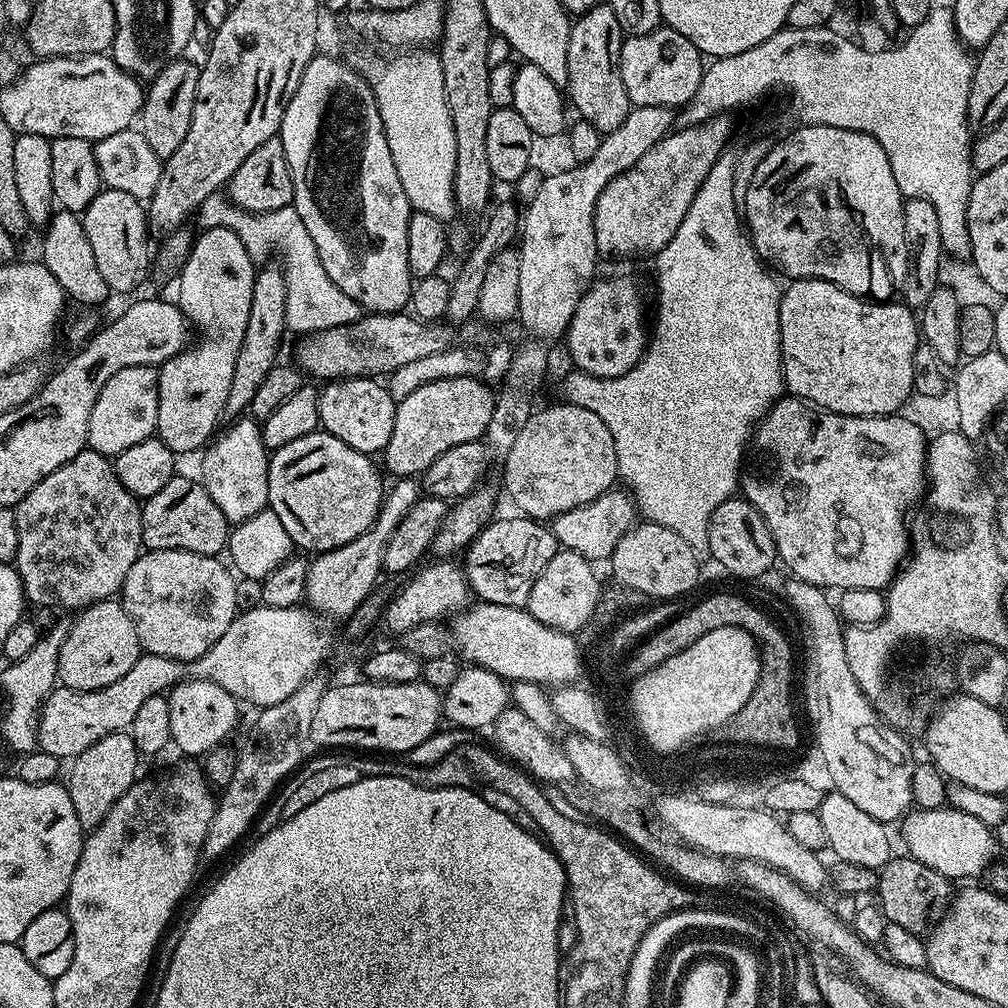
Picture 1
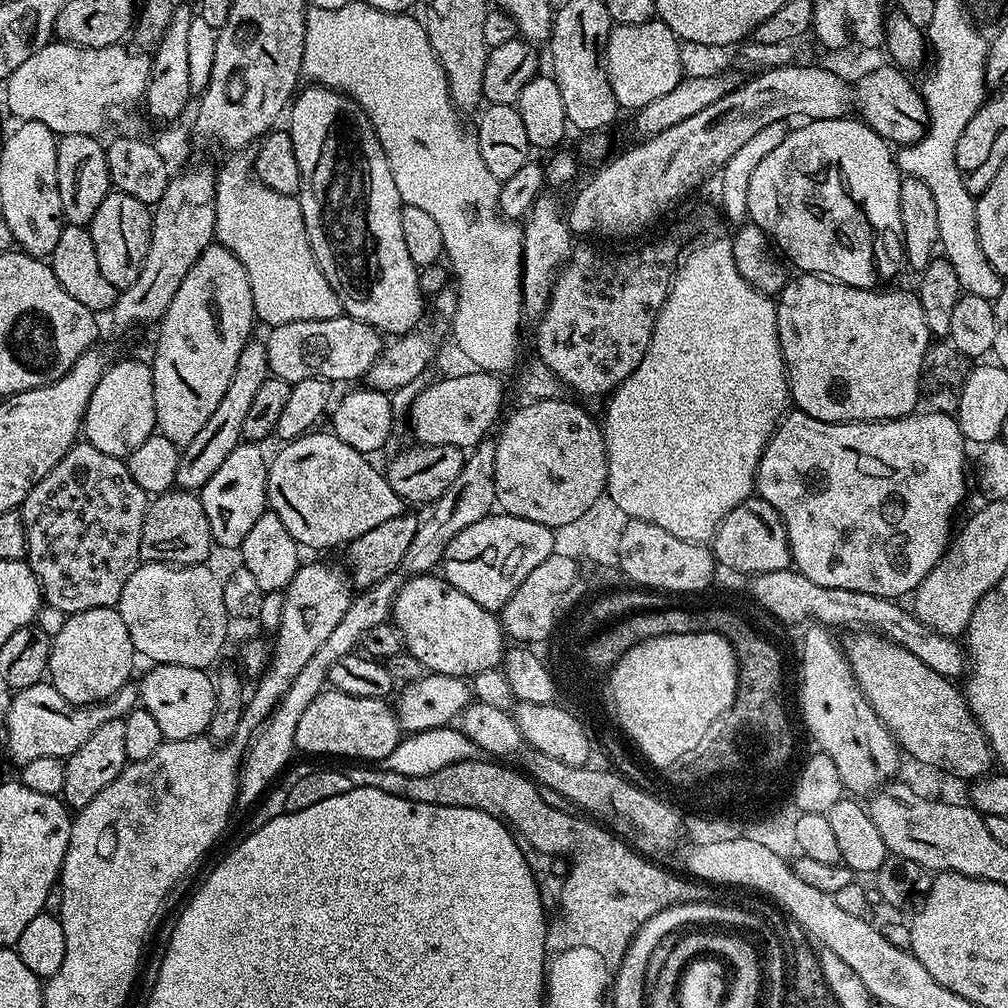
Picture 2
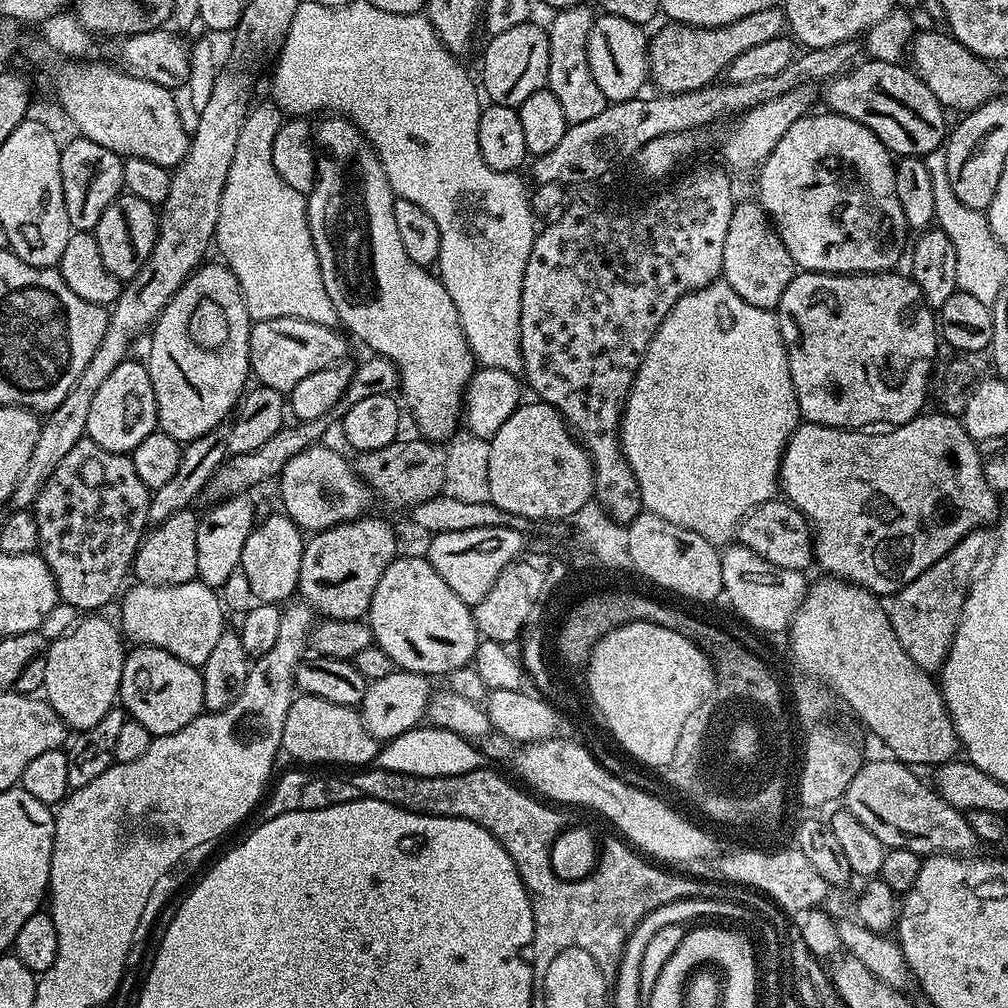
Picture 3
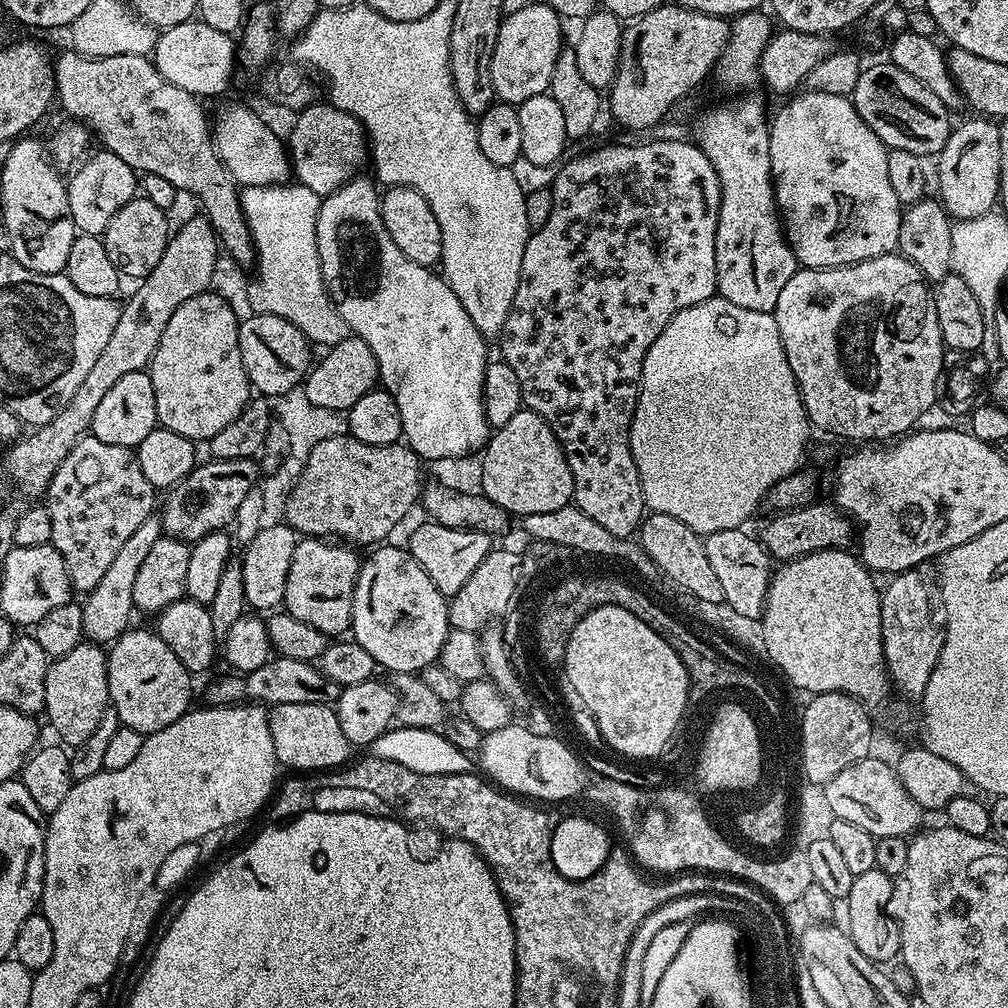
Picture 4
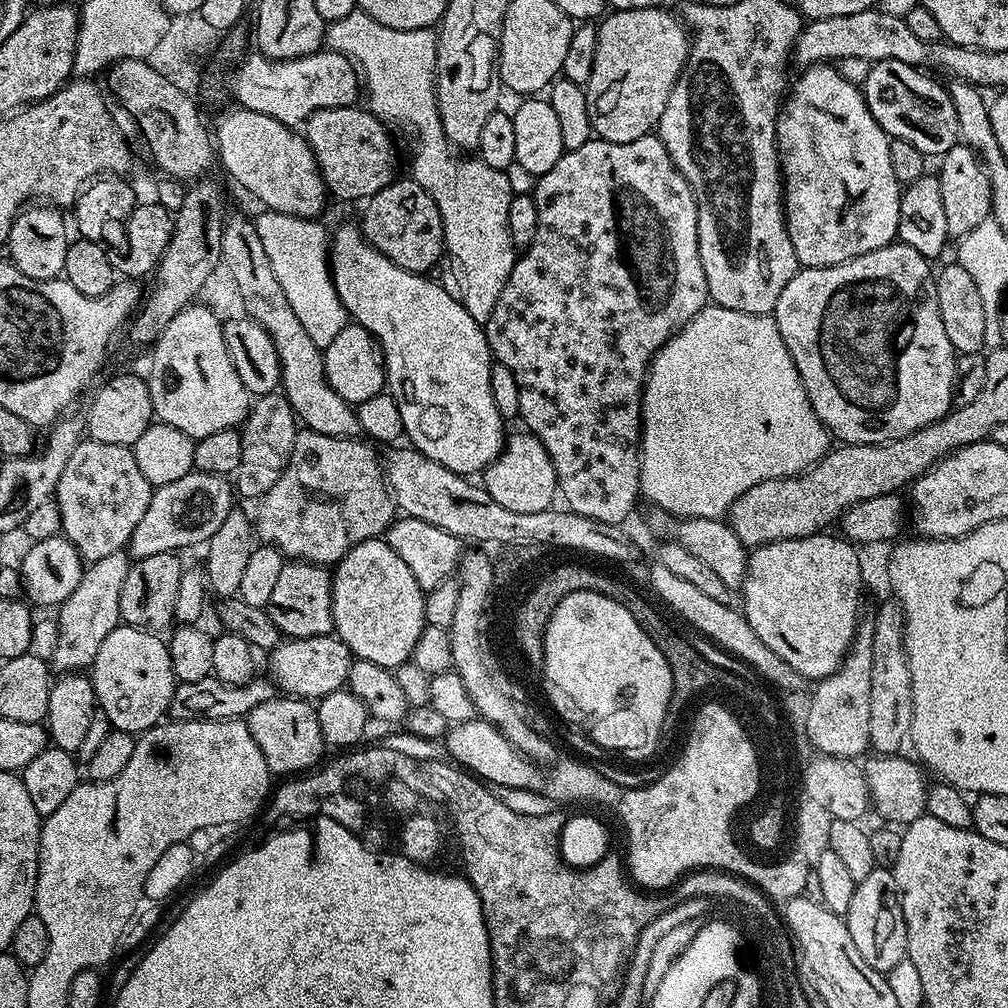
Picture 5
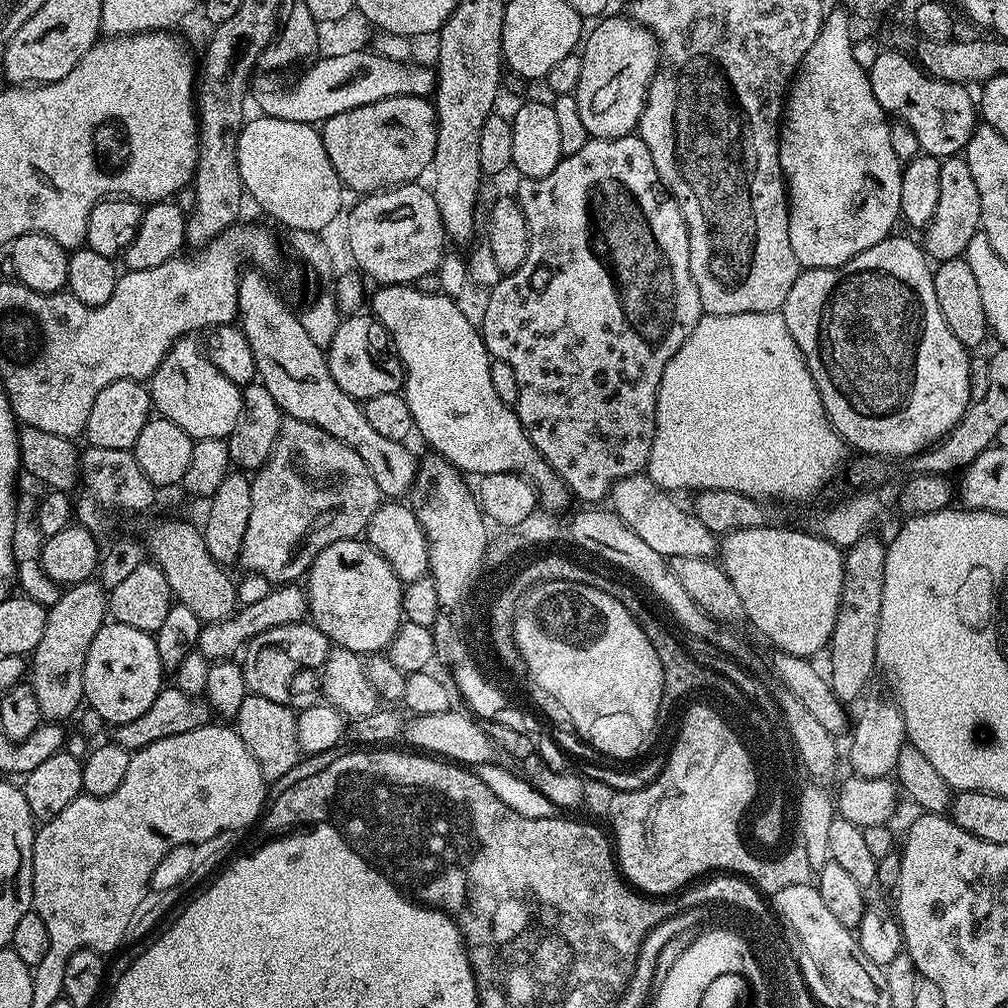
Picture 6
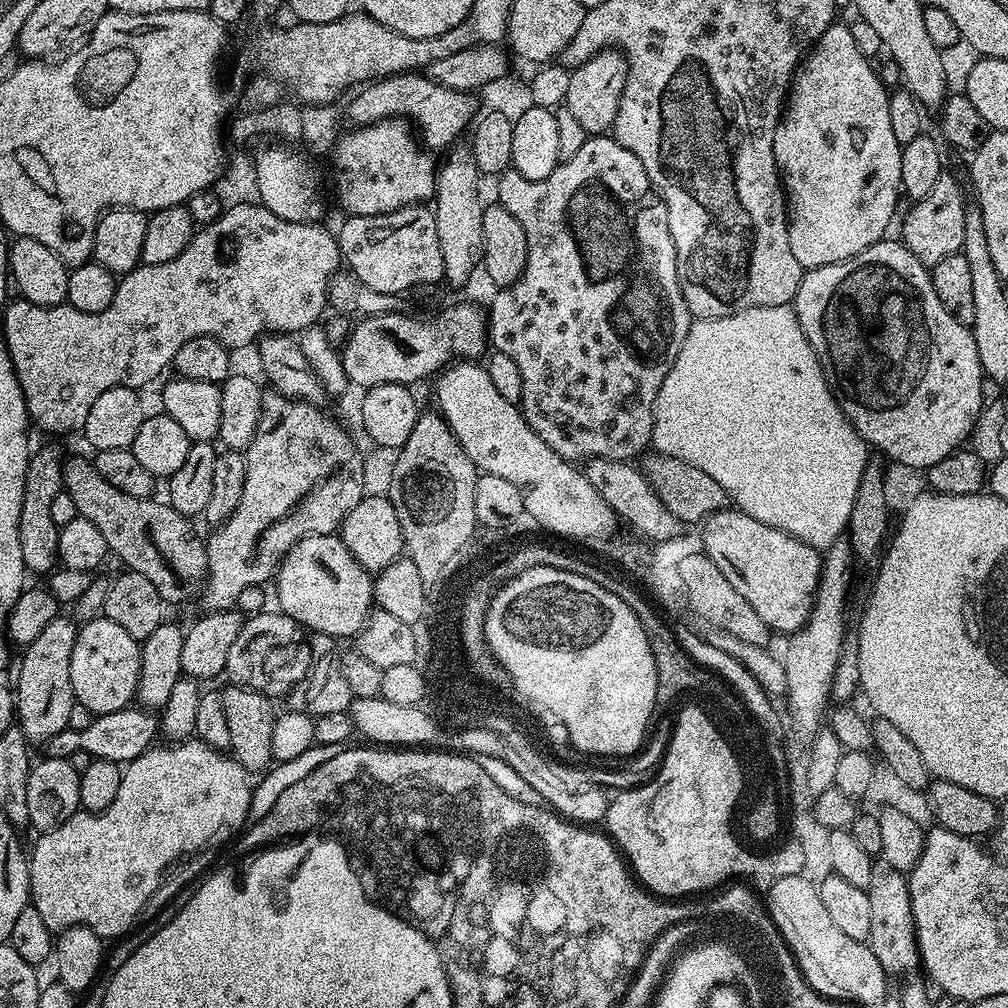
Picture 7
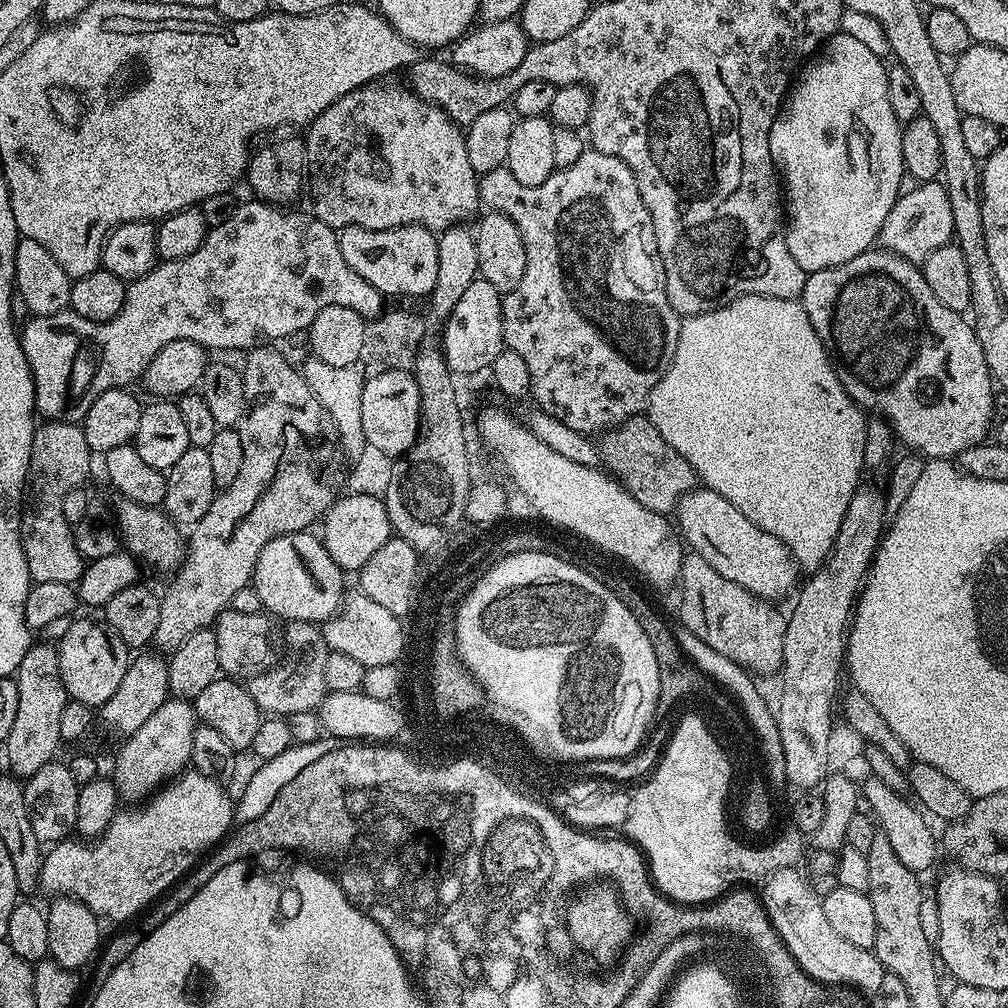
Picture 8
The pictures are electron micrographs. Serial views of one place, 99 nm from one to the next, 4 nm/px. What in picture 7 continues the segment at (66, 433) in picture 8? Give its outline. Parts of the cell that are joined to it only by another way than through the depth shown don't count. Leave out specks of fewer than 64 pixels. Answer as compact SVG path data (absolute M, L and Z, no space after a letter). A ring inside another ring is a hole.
M40 448L31 453L26 482L24 483L24 497L22 498L22 518L20 519L20 541L22 542L22 558L24 567L29 573L44 572L48 574L57 567L58 538L60 529L56 527L54 518L50 518L50 502L54 502L54 494L64 488L64 469L62 455L56 448Z

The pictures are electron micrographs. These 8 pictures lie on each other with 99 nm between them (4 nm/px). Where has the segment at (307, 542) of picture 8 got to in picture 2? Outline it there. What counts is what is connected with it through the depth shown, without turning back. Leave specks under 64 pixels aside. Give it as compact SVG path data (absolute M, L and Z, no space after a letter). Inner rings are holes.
M443 575L411 576L396 595L391 619L402 634L405 649L418 658L418 662L422 662L429 673L471 678L482 670L501 667L506 651L506 629L500 623L497 613L487 612L478 606L478 602L474 602L474 598L466 598L466 594L462 594L462 590L444 579Z

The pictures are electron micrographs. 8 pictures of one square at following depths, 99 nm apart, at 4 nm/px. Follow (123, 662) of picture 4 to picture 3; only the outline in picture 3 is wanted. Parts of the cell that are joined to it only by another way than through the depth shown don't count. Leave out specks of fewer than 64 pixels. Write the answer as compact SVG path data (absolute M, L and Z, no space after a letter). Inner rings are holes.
M133 647L124 657L118 700L125 713L131 719L142 722L142 726L146 726L146 730L150 730L153 737L174 734L174 730L182 730L182 726L186 726L192 719L205 711L200 668L174 658L174 654L161 648Z

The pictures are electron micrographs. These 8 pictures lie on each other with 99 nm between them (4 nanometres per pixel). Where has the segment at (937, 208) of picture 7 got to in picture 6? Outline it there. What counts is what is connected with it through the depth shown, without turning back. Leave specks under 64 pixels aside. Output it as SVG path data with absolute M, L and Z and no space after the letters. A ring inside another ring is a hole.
M963 155L949 156L941 163L942 178L938 194L938 210L934 210L934 218L928 227L923 229L922 247L933 261L961 259L970 246L970 238L981 231L980 215L982 202L978 194L978 186L974 182L974 174L970 174L970 166Z

